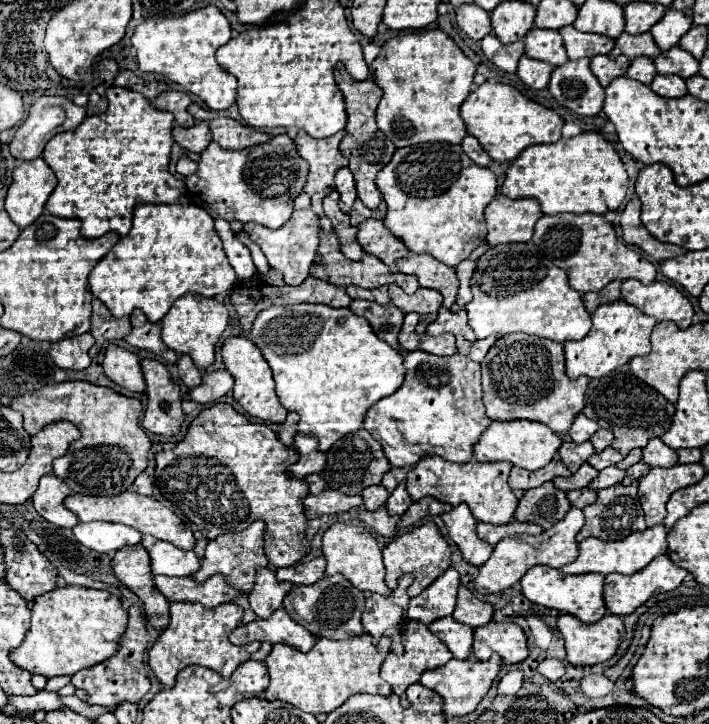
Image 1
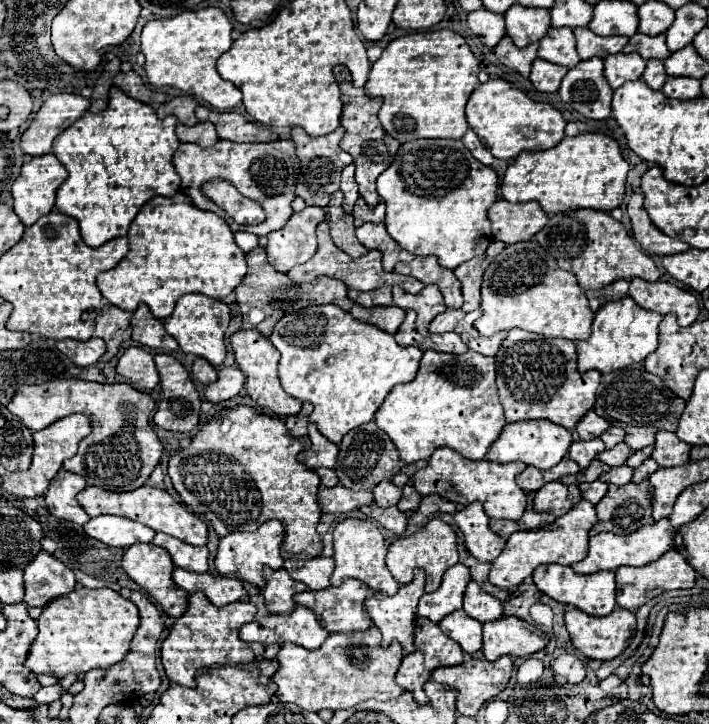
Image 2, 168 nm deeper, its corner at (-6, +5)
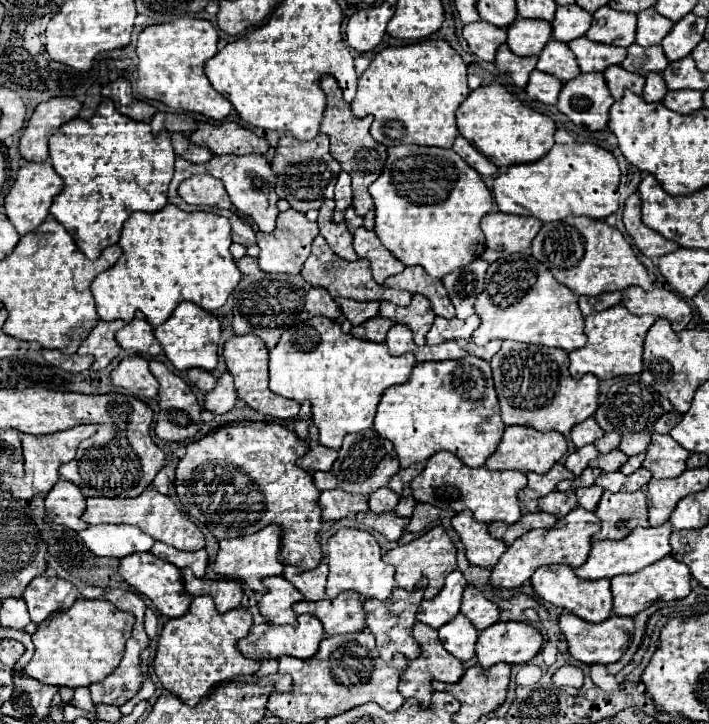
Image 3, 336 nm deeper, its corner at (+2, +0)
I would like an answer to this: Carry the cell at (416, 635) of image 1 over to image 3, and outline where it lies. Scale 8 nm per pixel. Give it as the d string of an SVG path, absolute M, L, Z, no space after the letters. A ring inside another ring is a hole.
M416 622L414 624L414 640L420 644L422 652L418 658L410 660L408 668L404 670L404 674L400 676L400 684L398 684L398 690L404 698L416 698L420 702L422 708L428 708L430 706L430 696L432 696L432 686L430 682L432 680L440 680L440 682L458 682L460 676L464 674L464 666L458 658L454 658L450 652L444 650L440 638L438 638L438 632L422 622Z

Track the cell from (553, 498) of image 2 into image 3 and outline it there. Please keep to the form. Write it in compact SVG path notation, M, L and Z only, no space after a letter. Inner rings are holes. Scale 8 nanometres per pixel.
M552 490L550 494L546 494L546 496L542 496L540 500L538 500L538 510L542 510L542 512L548 512L548 514L552 514L552 516L556 516L556 518L562 518L562 516L566 516L572 508L576 508L576 494L572 492L572 490L568 490L568 492L558 492L558 490Z

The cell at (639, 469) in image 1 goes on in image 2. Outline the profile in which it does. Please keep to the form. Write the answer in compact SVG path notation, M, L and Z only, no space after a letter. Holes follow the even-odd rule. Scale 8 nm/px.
M648 457L638 469L634 469L634 477L632 477L632 481L634 481L634 483L640 483L640 481L648 479L656 469L658 469L658 465L652 461L652 457Z

